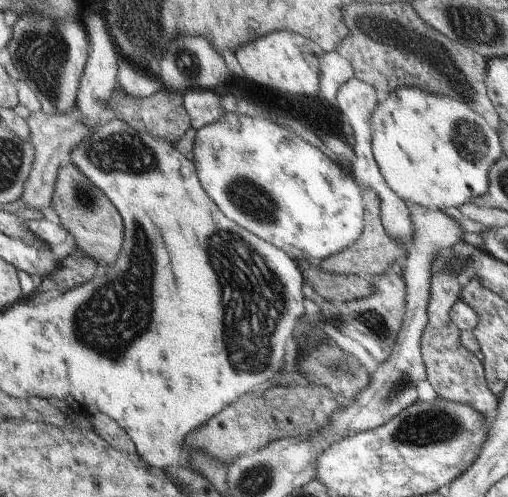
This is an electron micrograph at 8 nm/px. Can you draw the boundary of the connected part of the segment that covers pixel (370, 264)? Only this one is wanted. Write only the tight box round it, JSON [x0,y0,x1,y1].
[319,186,406,279]

